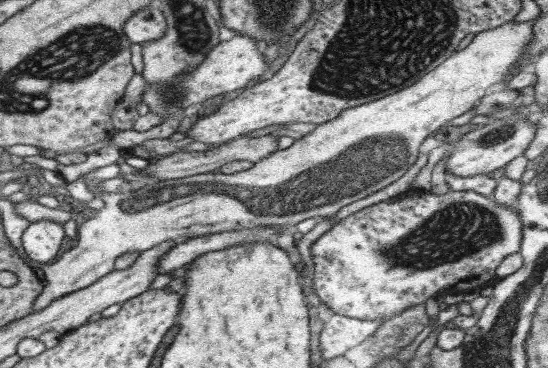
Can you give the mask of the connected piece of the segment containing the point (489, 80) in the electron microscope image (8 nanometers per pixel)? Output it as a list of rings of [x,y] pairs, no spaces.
[[[508,20],[508,23],[500,27],[476,34],[468,46],[454,52],[414,85],[383,99],[341,111],[336,119],[318,124],[311,133],[296,139],[290,147],[272,152],[268,158],[258,161],[246,171],[239,171],[237,174],[208,172],[180,179],[155,181],[139,190],[112,194],[94,217],[77,227],[78,243],[57,261],[48,265],[19,255],[30,268],[42,269],[45,275],[43,290],[34,300],[31,313],[43,310],[54,299],[84,289],[103,275],[108,275],[113,270],[115,260],[121,255],[131,251],[143,252],[171,239],[195,238],[223,232],[225,229],[248,229],[267,225],[280,229],[279,236],[276,236],[272,243],[286,251],[292,263],[299,263],[303,255],[299,253],[293,241],[296,224],[310,217],[324,218],[334,215],[341,207],[364,199],[401,178],[412,168],[419,155],[419,147],[428,136],[434,135],[451,119],[466,113],[497,88],[501,81],[505,81],[514,64],[522,58],[524,47],[532,42],[532,23],[532,20],[526,23]]]

